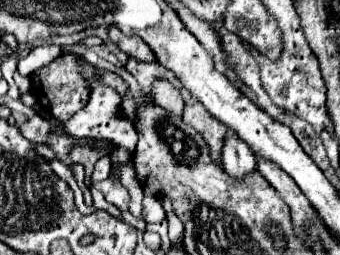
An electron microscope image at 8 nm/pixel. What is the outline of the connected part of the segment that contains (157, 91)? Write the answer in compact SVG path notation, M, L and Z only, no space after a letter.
M156 79L152 85L152 99L154 103L158 103L160 107L172 111L172 113L180 113L182 115L182 107L184 107L184 99L180 95L180 91L164 79Z

